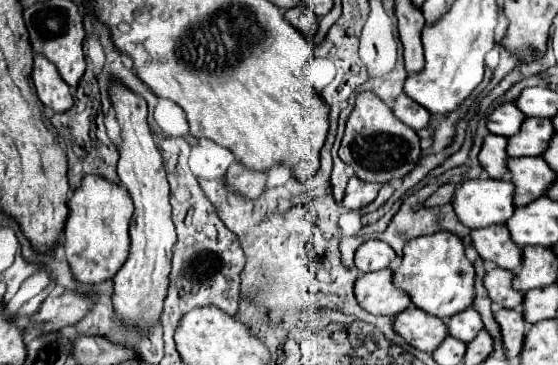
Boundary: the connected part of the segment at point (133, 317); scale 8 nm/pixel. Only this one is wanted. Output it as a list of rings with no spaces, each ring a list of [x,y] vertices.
[[[119,84],[111,86],[109,94],[111,94],[113,108],[117,112],[117,122],[121,124],[123,130],[123,148],[119,150],[121,158],[117,164],[117,174],[121,184],[129,190],[131,200],[135,204],[131,230],[129,230],[129,238],[131,238],[129,258],[125,260],[123,268],[115,274],[113,306],[117,310],[119,320],[137,328],[147,328],[161,316],[163,300],[169,284],[169,272],[171,272],[171,254],[177,240],[171,222],[169,182],[165,178],[161,154],[155,146],[155,140],[145,120],[147,116],[145,100]]]

